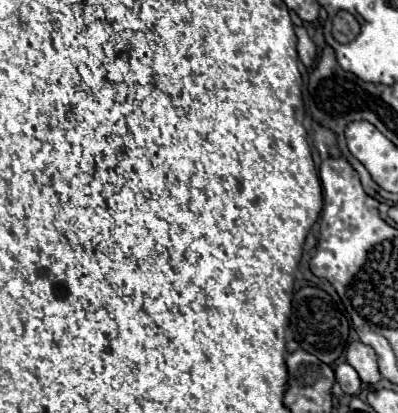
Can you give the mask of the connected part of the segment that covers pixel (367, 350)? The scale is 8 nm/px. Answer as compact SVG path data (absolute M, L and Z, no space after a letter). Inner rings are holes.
M355 340L347 348L347 362L359 372L359 378L367 384L377 384L381 380L377 368L377 354L371 346Z

